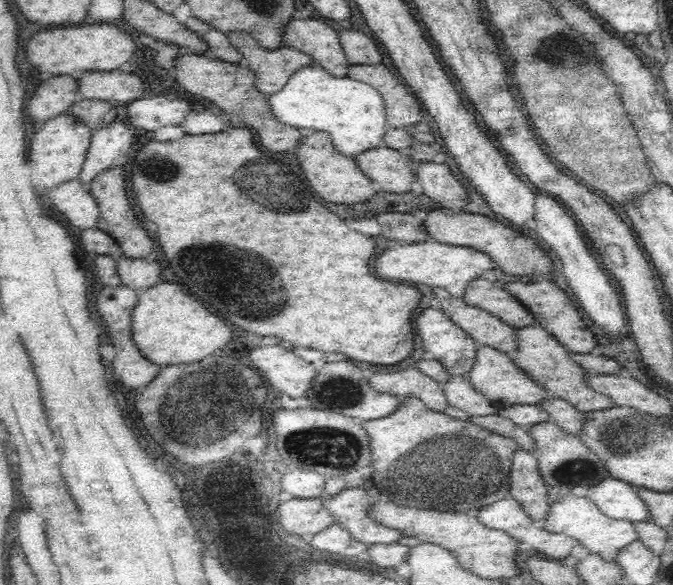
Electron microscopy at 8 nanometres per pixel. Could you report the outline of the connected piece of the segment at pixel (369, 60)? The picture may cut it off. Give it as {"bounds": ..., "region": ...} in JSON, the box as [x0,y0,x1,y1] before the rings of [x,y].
{"bounds":[340,30,384,65],"region":[[[340,30],[342,47],[353,65],[374,65],[382,64],[384,54],[380,50],[378,42],[369,38],[362,31]]]}

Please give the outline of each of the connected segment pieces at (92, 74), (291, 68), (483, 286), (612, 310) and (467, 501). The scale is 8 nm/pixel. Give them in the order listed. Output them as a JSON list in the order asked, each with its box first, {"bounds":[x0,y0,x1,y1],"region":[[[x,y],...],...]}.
[{"bounds":[79,68,146,104],"region":[[[140,68],[131,72],[84,71],[79,74],[79,98],[106,98],[122,104],[141,99],[146,90],[146,84],[138,76]]]},{"bounds":[228,32,317,95],"region":[[[230,32],[228,37],[232,45],[244,56],[245,65],[258,71],[258,88],[269,95],[284,90],[288,80],[302,68],[317,65],[314,57],[294,47],[270,50],[244,32]]]},{"bounds":[464,278,537,328],"region":[[[486,278],[472,283],[464,298],[469,304],[492,312],[512,326],[526,328],[537,324],[536,316],[518,298]]]},{"bounds":[531,190,627,340],"region":[[[536,190],[533,192],[531,225],[542,237],[544,244],[560,256],[568,284],[588,317],[611,332],[611,340],[618,340],[616,336],[624,338],[626,333],[624,320],[627,320],[627,315],[625,314],[623,295],[618,283],[610,276],[608,270],[600,262],[599,256],[591,247],[591,242],[586,237],[576,216],[570,212],[560,198],[556,198],[550,192]]]},{"bounds":[363,397,538,511],"region":[[[418,397],[405,399],[401,407],[390,416],[364,420],[363,423],[372,437],[374,457],[373,464],[366,474],[373,479],[375,486],[382,492],[384,496],[381,497],[382,501],[390,501],[402,506],[438,508],[446,511],[483,508],[498,502],[510,494],[510,472],[512,472],[516,451],[521,448],[536,454],[538,449],[531,428],[521,427],[500,413],[458,420],[444,412],[430,409]]]}]

